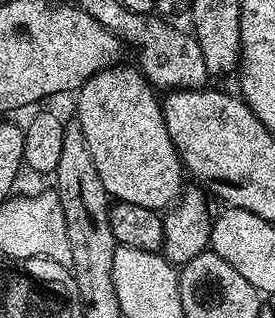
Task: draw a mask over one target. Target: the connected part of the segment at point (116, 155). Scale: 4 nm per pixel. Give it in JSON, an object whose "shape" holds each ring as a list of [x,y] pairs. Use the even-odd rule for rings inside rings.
{"shape":[[[116,63],[110,69],[94,73],[77,91],[79,102],[75,109],[79,112],[77,124],[85,135],[85,143],[89,143],[89,155],[93,155],[93,163],[97,166],[97,175],[101,175],[101,183],[105,183],[108,198],[125,203],[137,203],[137,207],[149,207],[156,211],[166,211],[179,200],[184,188],[185,166],[175,150],[173,139],[169,139],[169,131],[165,127],[163,107],[156,90],[138,68],[126,69],[123,63]]]}

